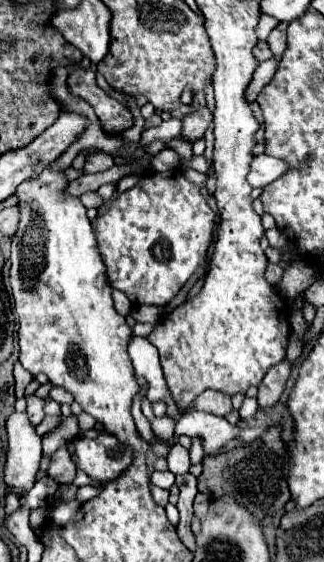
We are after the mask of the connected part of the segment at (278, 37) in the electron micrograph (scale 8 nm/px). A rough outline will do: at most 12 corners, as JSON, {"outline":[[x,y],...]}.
{"outline":[[279,23],[267,37],[273,57],[281,59],[287,49],[289,23]]}

